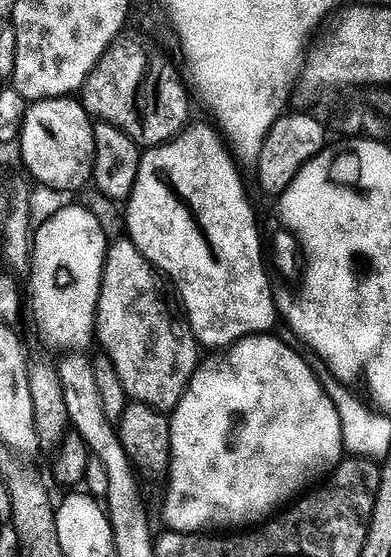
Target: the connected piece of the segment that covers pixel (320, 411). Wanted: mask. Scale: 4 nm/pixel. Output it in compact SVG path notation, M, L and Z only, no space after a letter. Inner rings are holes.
M271 333L253 335L249 339L241 339L238 343L232 343L230 348L222 353L212 354L215 355L212 359L204 358L199 364L199 370L191 379L191 384L187 386L183 399L170 416L171 465L169 476L171 475L171 488L167 491L167 504L163 507L163 519L171 526L168 528L172 532L211 533L216 529L247 529L252 525L262 524L268 516L278 512L288 501L294 500L304 488L314 484L324 473L334 471L344 458L343 426L339 420L339 408L336 400L331 400L323 392L323 387L319 384L318 377L311 372L310 365L293 348L286 347L281 340L274 339L273 336L274 334Z

